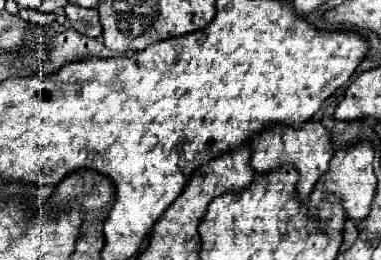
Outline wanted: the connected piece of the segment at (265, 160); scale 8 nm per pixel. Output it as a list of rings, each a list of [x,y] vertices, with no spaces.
[[[315,120],[305,122],[301,128],[283,126],[283,124],[271,126],[265,132],[259,132],[257,136],[253,136],[251,148],[253,148],[251,164],[253,164],[255,172],[269,172],[269,170],[279,168],[283,164],[295,164],[297,166],[297,170],[299,170],[297,190],[299,190],[299,198],[301,200],[305,200],[313,192],[315,182],[329,168],[329,160],[333,156],[331,134],[329,134],[329,130],[323,124],[319,124]]]

